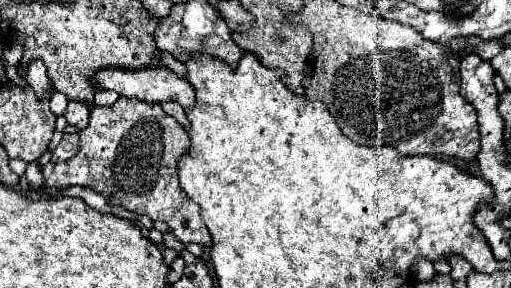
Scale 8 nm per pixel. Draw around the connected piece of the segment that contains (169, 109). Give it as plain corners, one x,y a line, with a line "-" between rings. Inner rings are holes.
165,101
165,103
161,103
161,107
163,107
163,111
165,111
167,115
175,117
181,127
185,127
185,129
189,127
189,121
187,121
187,117
185,117
185,113
183,113
183,107
181,107
179,103
175,103
175,101

